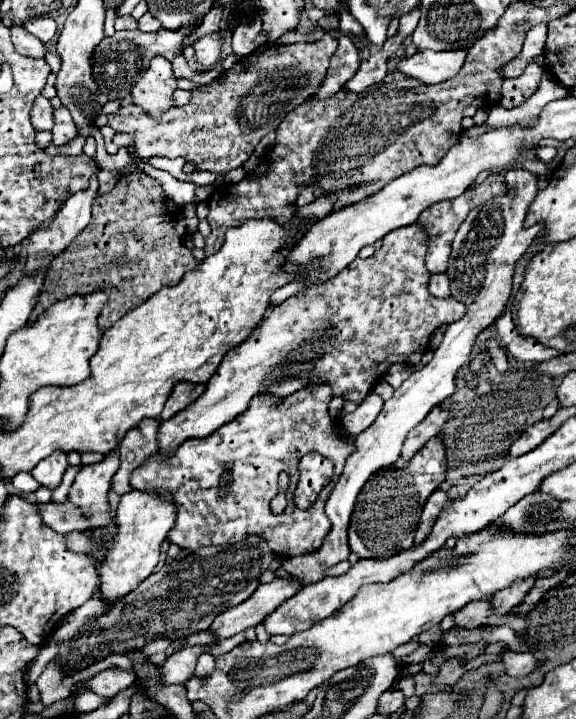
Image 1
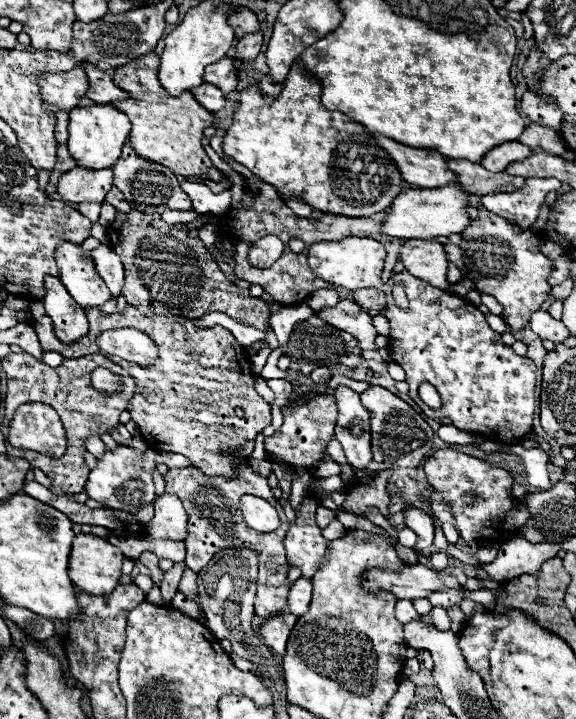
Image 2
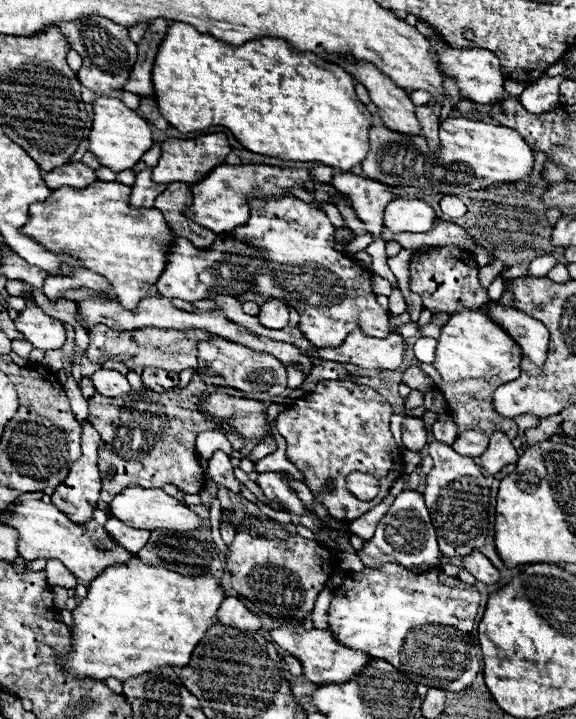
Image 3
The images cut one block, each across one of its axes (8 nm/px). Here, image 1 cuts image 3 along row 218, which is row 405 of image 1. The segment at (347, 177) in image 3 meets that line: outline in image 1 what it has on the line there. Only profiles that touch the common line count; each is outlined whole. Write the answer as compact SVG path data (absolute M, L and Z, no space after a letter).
M370 392L354 412L341 418L343 428L345 427L348 434L360 434L362 430L366 430L376 420L376 416L382 410L382 404L384 404L382 398L376 392Z

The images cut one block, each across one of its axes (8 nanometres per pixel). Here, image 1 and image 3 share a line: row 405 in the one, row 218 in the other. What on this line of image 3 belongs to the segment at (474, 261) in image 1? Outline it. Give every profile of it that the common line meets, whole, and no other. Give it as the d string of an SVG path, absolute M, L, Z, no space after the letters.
M398 198L384 212L384 226L392 232L428 232L436 222L436 212L424 200Z

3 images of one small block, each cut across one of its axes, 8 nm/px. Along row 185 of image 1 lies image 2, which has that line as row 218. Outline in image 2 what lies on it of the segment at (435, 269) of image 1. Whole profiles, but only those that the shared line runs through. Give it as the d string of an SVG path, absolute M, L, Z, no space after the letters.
M478 206L478 218L470 220L470 226L462 236L464 242L460 248L468 252L466 262L472 276L476 274L476 290L492 294L504 306L504 320L508 326L512 330L522 330L528 324L530 314L542 306L552 288L548 276L554 270L554 264L538 250L538 236L530 230L520 230L482 206Z

